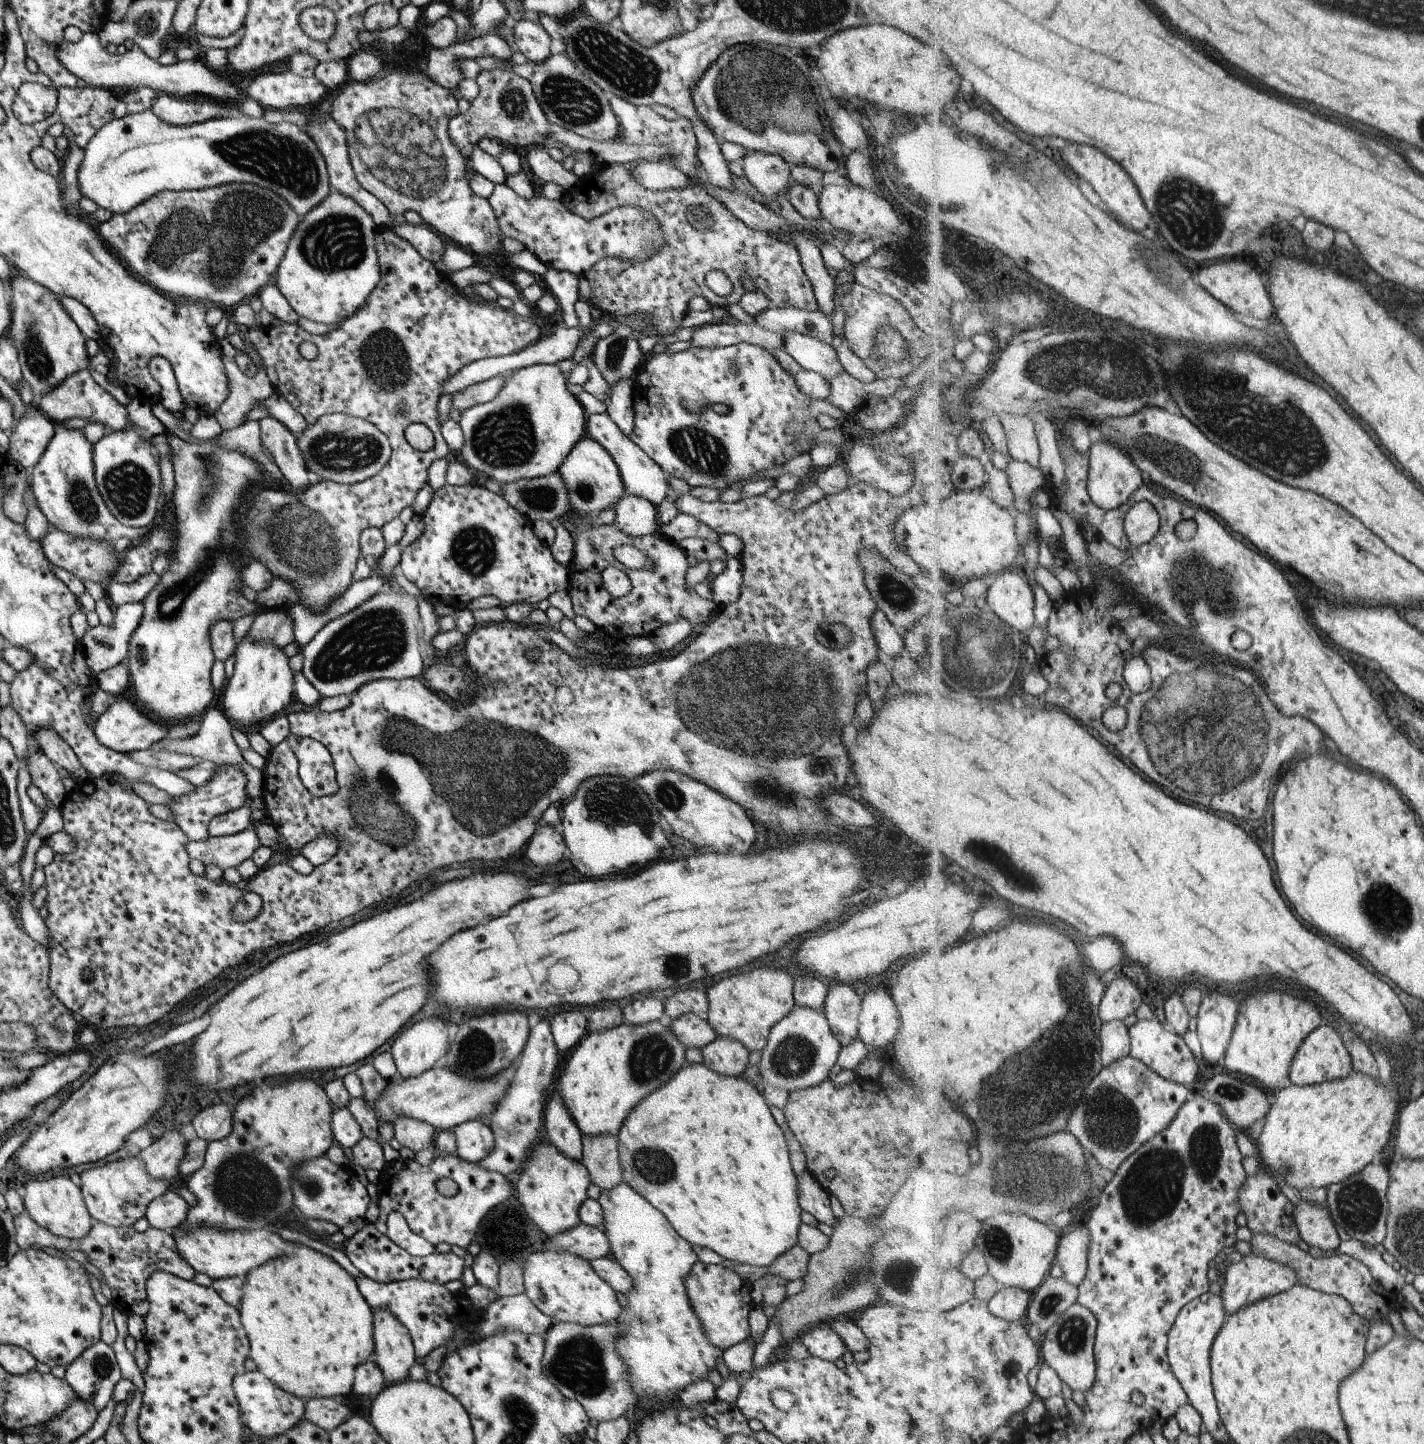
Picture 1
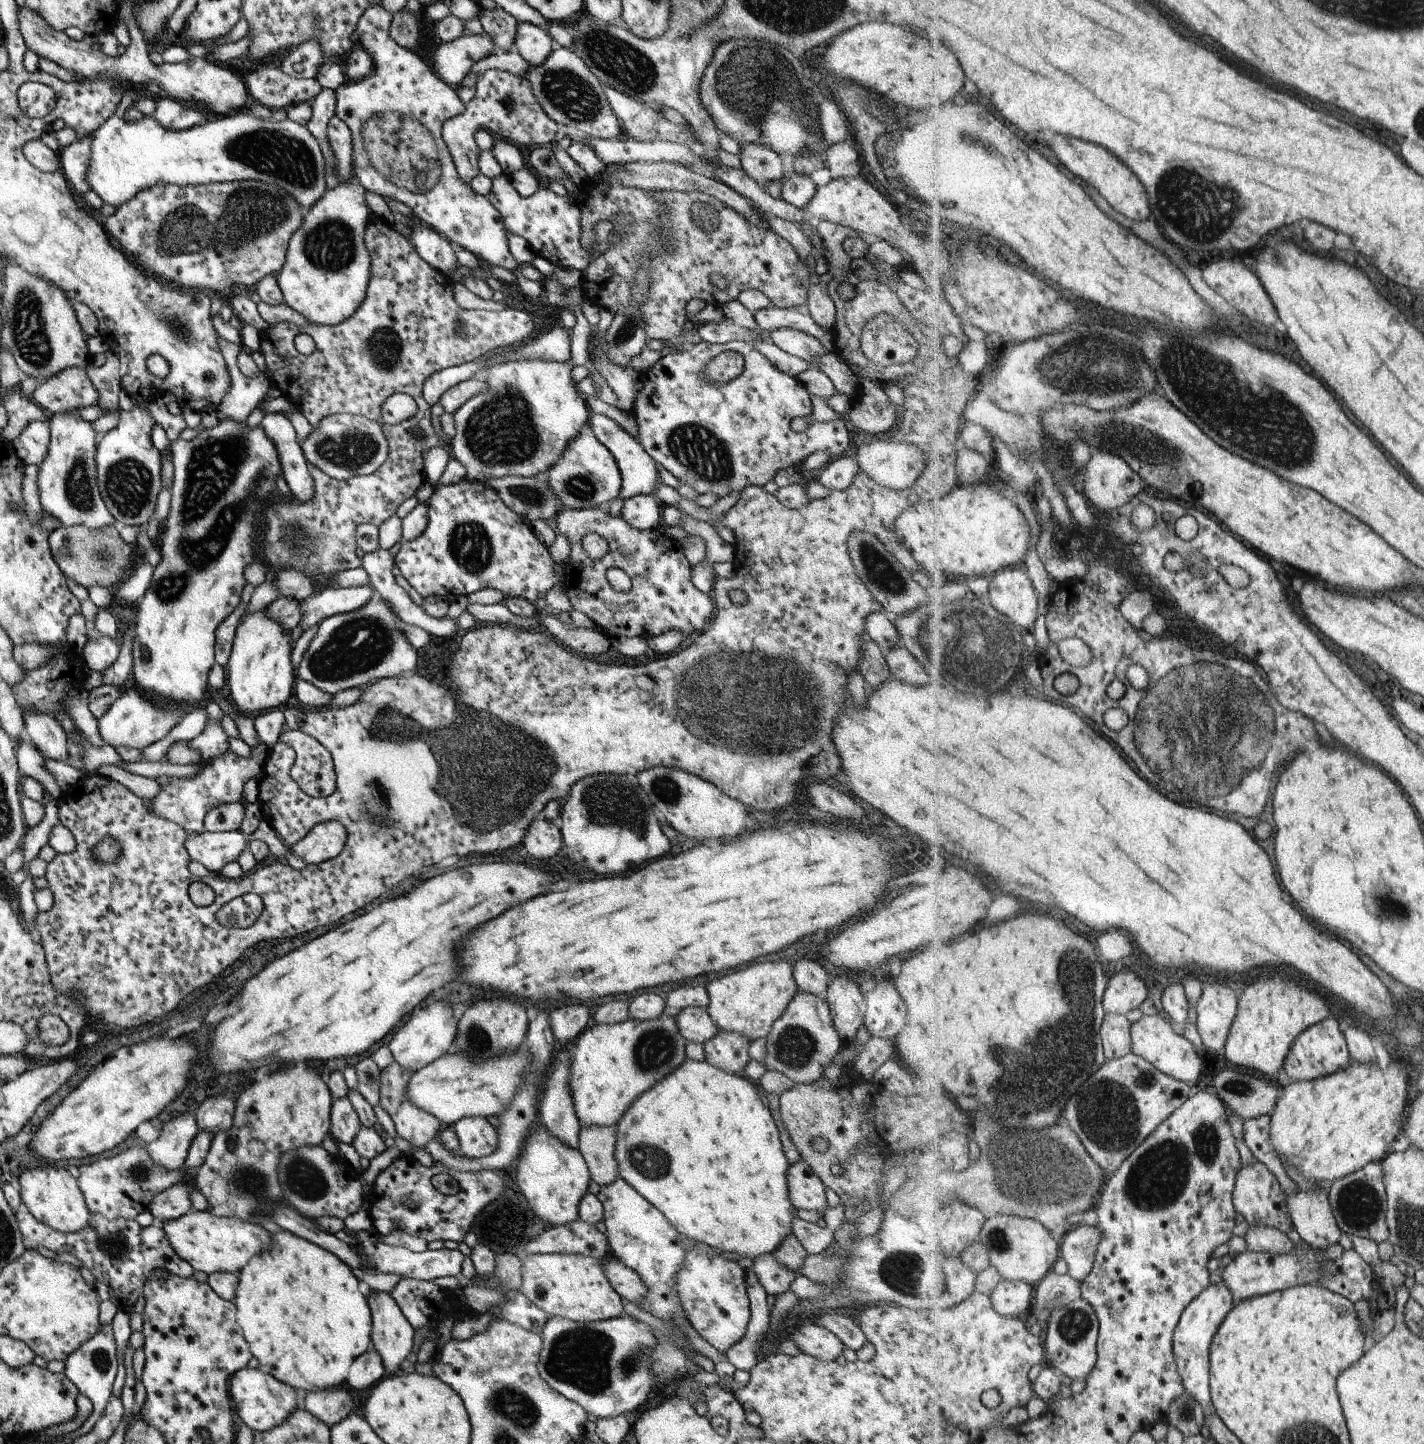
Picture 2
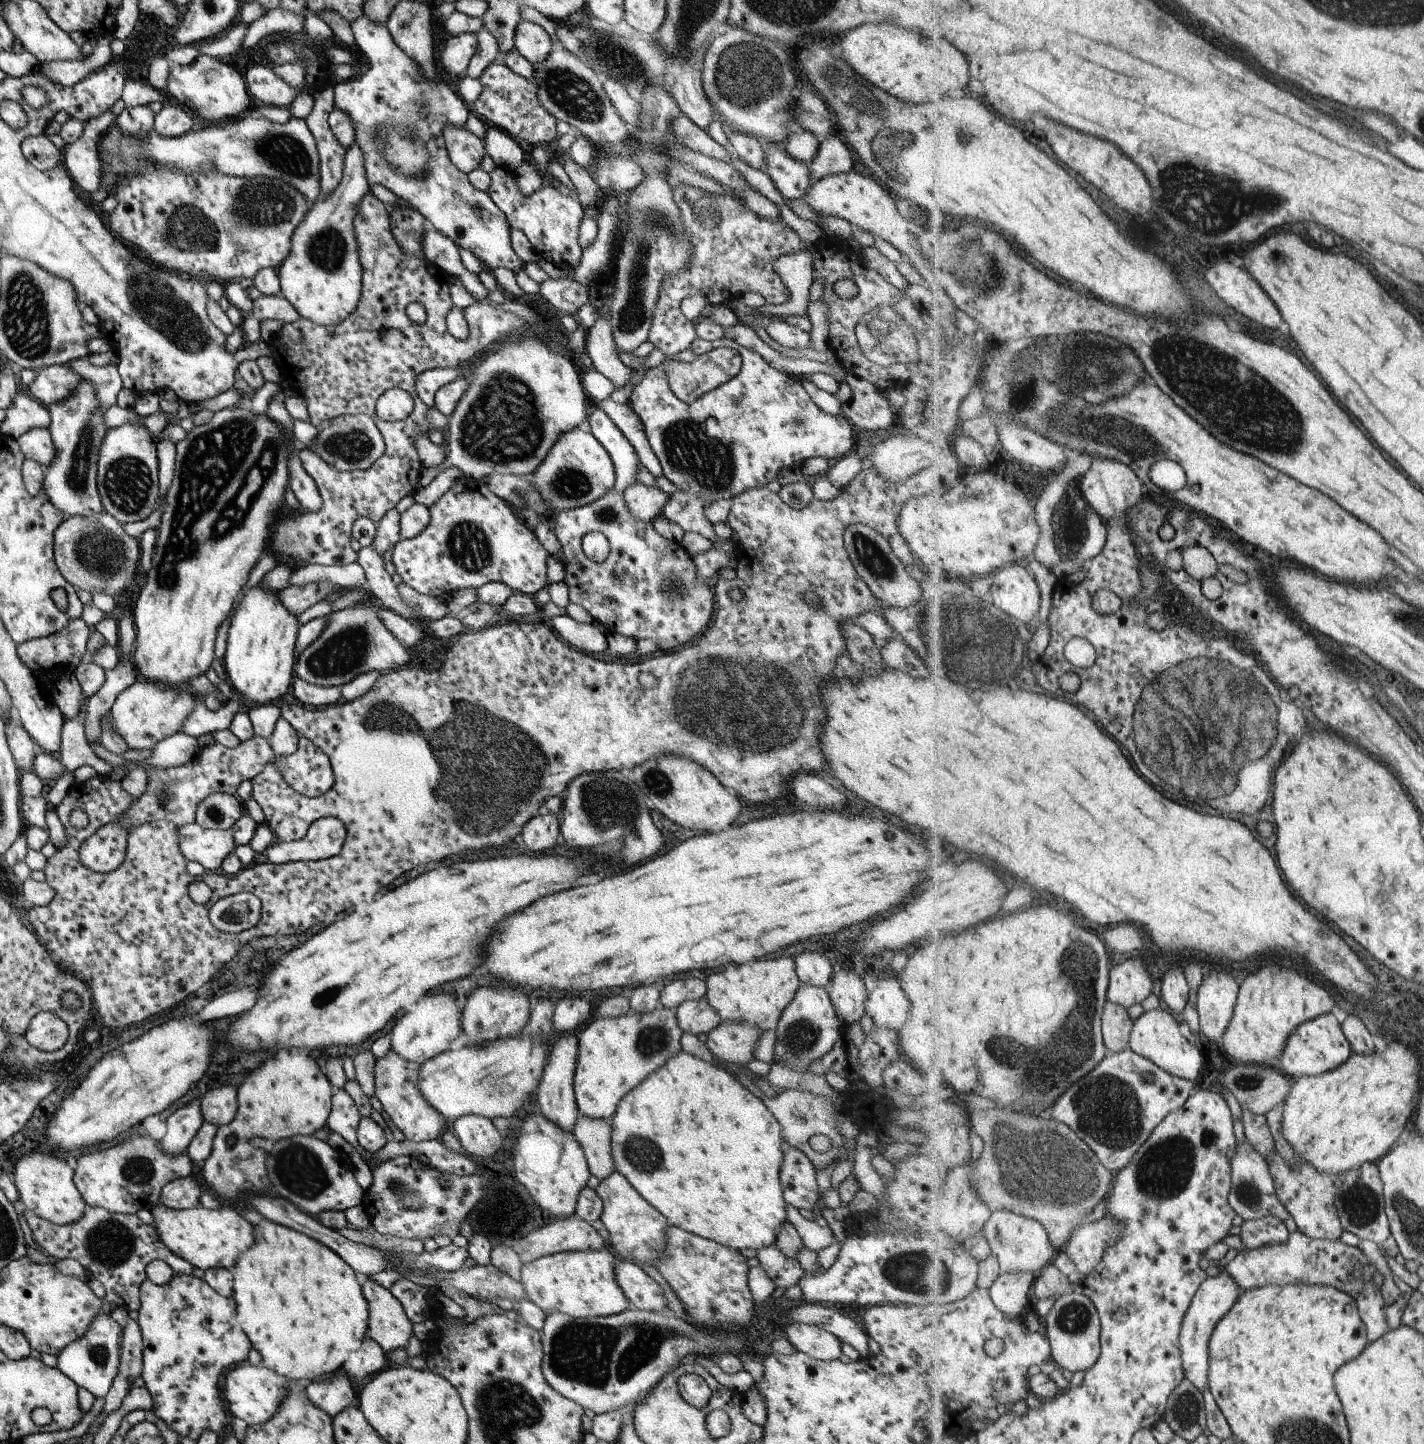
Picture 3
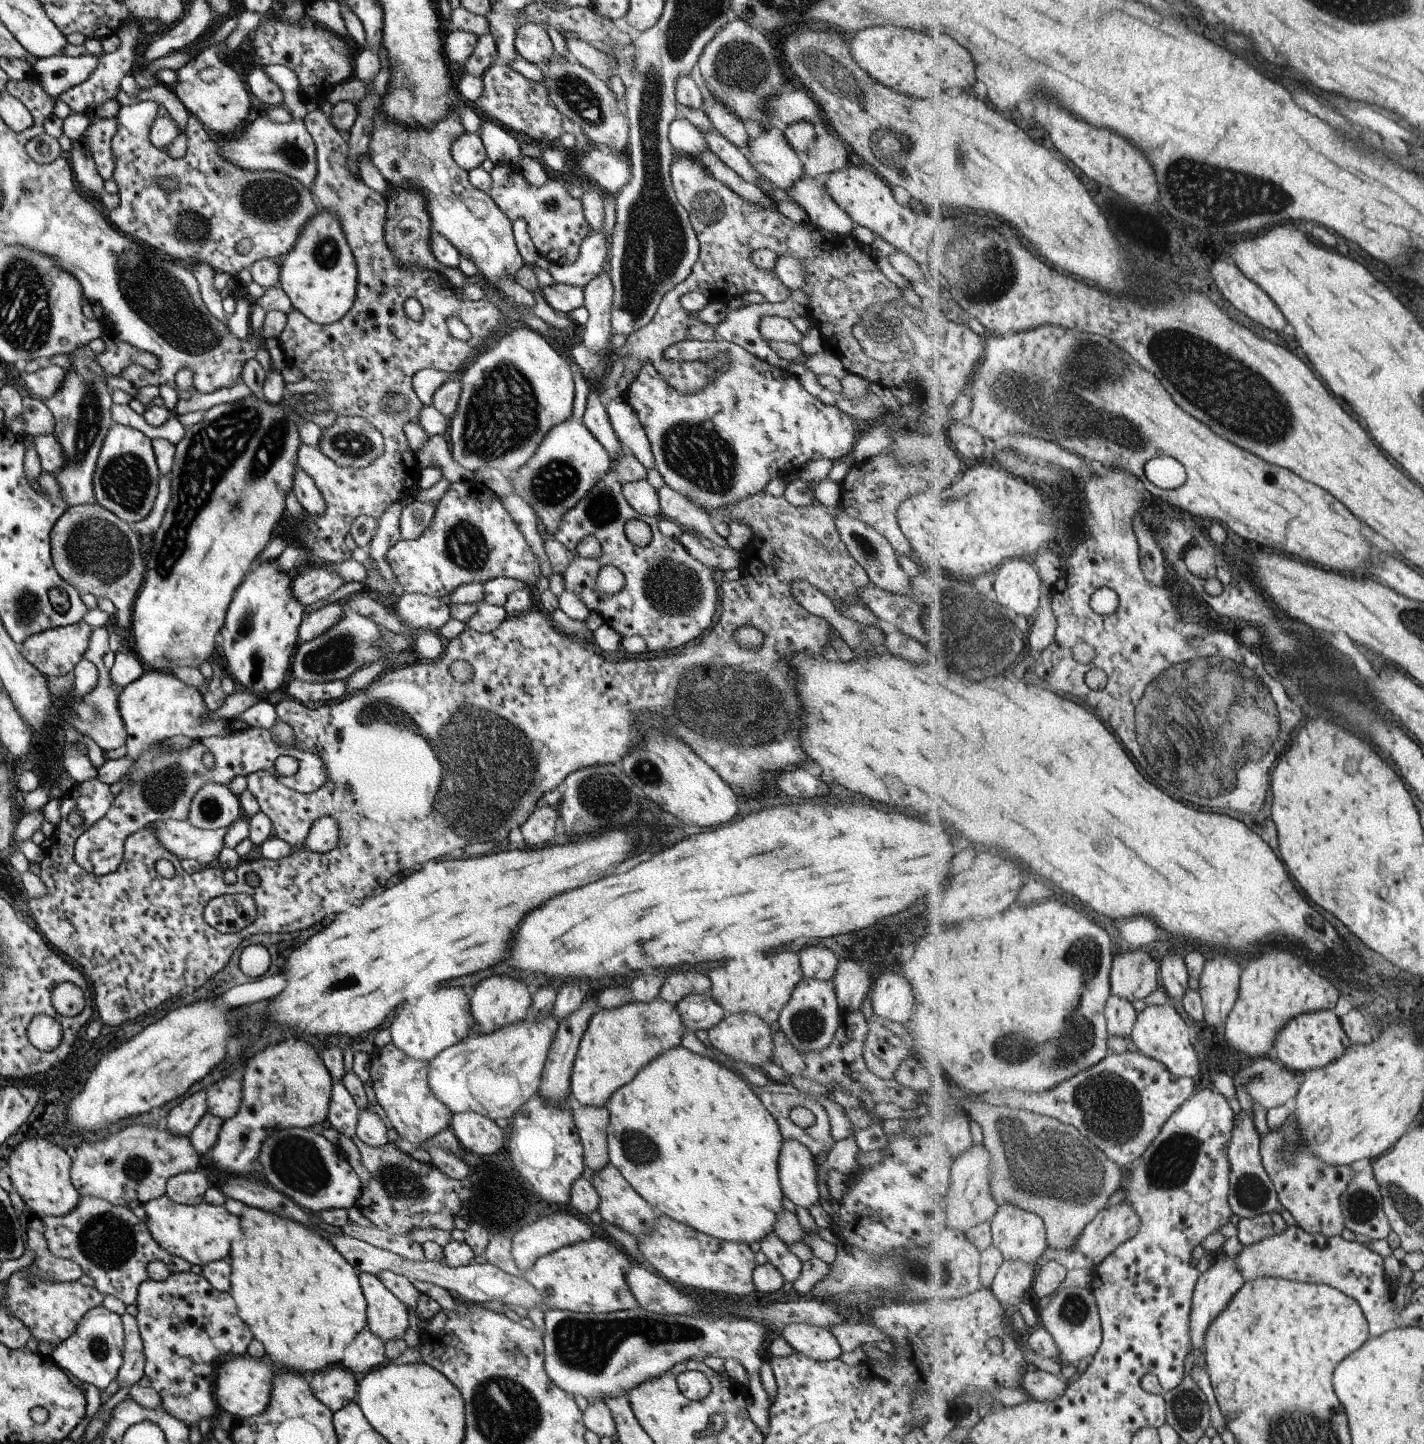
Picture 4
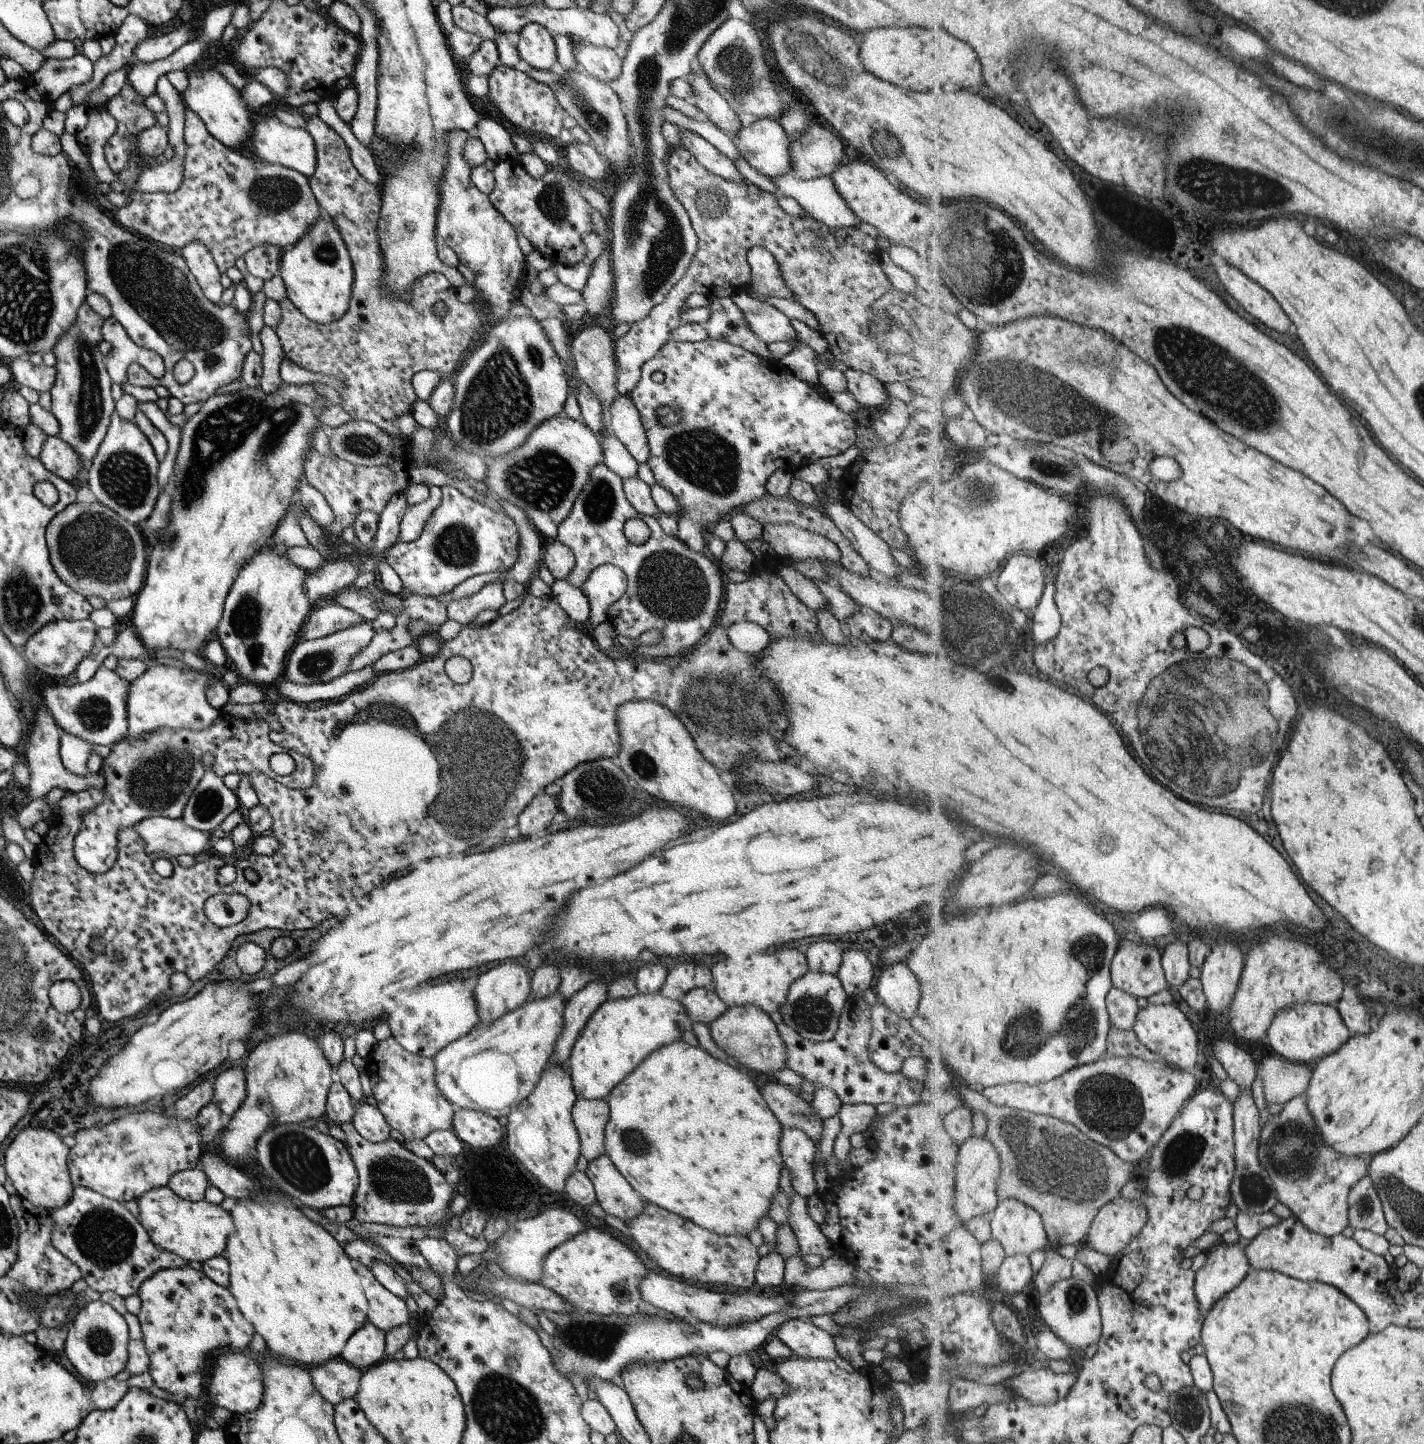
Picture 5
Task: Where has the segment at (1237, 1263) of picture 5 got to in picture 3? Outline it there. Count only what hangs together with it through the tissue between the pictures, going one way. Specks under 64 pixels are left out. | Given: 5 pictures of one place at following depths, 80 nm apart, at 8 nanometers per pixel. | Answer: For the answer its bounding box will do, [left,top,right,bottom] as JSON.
[1179,1269,1242,1394]

